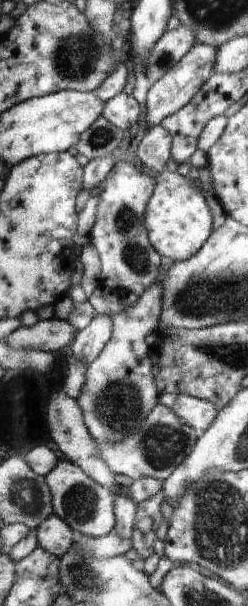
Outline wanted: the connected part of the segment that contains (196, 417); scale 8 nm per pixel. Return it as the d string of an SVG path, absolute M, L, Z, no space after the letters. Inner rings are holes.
M178 394L171 409L183 423L199 431L205 431L220 412L220 407L216 403L185 394Z

